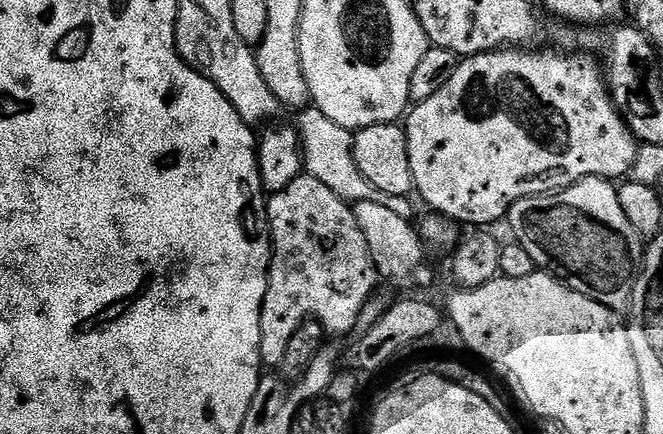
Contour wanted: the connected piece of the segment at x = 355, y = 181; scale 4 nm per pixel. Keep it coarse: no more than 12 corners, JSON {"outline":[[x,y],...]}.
{"outline":[[314,106],[298,131],[307,175],[353,205],[382,202],[413,219],[409,197],[387,196],[354,162],[354,136]]}

